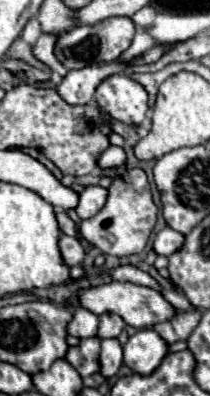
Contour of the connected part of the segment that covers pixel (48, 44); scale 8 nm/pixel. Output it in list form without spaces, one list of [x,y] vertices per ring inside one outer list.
[[[42,34],[42,36],[36,40],[36,44],[32,46],[32,54],[34,54],[42,64],[46,64],[52,72],[58,72],[60,76],[64,76],[68,70],[54,58],[54,38],[56,38],[56,36],[52,36],[52,34]]]

